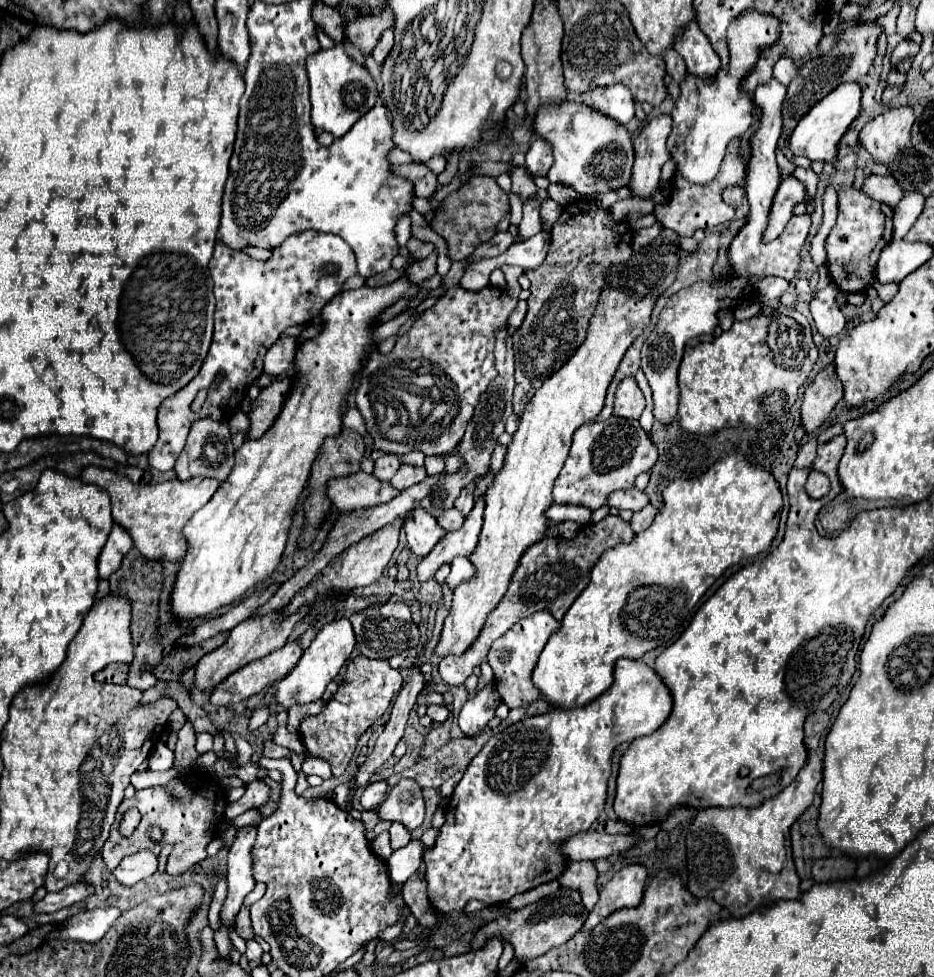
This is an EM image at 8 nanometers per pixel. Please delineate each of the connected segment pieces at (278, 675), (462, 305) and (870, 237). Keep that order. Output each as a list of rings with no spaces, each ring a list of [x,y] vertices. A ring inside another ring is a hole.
[[[291,641],[271,655],[257,659],[255,663],[247,663],[247,667],[231,673],[229,679],[223,679],[223,683],[213,689],[211,703],[219,707],[247,701],[251,695],[261,693],[277,679],[283,679],[297,665],[301,655],[303,649]]]
[[[455,285],[413,321],[391,353],[381,355],[373,351],[369,355],[355,387],[355,401],[379,451],[395,455],[409,451],[445,455],[459,445],[479,395],[497,377],[493,363],[495,331],[507,325],[507,317],[515,305],[517,299],[493,285],[479,291],[463,291],[463,287]],[[401,389],[429,397],[433,401],[429,417],[415,419],[413,423],[399,401]]]
[[[843,187],[839,191],[837,207],[839,207],[839,213],[837,213],[835,227],[831,229],[825,241],[827,271],[831,281],[843,293],[863,293],[867,287],[875,287],[879,291],[879,297],[889,303],[893,295],[899,291],[899,285],[879,283],[879,279],[875,279],[875,267],[877,267],[881,249],[893,239],[893,209],[881,201],[871,199],[865,191],[855,187]]]

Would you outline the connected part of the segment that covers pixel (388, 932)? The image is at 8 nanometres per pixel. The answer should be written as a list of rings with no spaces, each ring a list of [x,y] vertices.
[[[399,919],[399,923],[395,923],[391,929],[387,927],[385,931],[381,931],[381,933],[377,935],[377,939],[385,941],[385,943],[391,943],[391,941],[395,941],[395,939],[401,935],[401,929],[403,929],[403,921]]]

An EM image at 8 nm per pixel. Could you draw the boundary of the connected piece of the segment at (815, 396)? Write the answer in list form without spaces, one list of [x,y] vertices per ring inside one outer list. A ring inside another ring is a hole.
[[[831,363],[823,371],[819,371],[813,383],[805,389],[801,403],[801,417],[803,417],[801,423],[805,431],[813,433],[815,429],[819,429],[841,397],[843,397],[843,383],[839,383],[839,377],[835,375],[835,367]]]

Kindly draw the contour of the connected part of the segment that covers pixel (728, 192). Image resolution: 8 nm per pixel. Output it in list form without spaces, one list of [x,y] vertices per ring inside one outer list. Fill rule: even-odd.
[[[729,187],[729,189],[725,189],[725,193],[723,193],[723,199],[725,199],[729,205],[737,207],[737,205],[741,203],[743,195],[745,195],[745,189],[743,189],[743,187]]]

